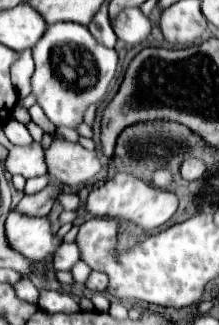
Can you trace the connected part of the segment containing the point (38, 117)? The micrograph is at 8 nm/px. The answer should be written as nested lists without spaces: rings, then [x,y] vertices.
[[[39,104],[31,106],[31,108],[29,108],[29,114],[31,114],[31,120],[33,120],[33,122],[43,130],[43,132],[53,132],[53,126],[51,126],[49,118],[45,116],[45,112],[41,110]]]

